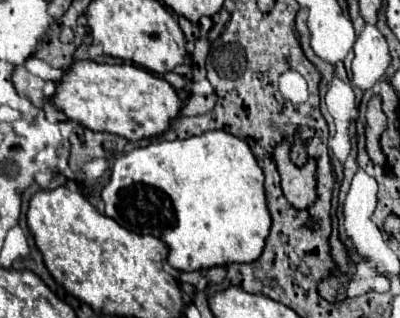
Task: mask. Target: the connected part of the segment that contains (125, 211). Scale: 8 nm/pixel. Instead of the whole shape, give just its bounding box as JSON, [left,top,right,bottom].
[102,131,272,271]

